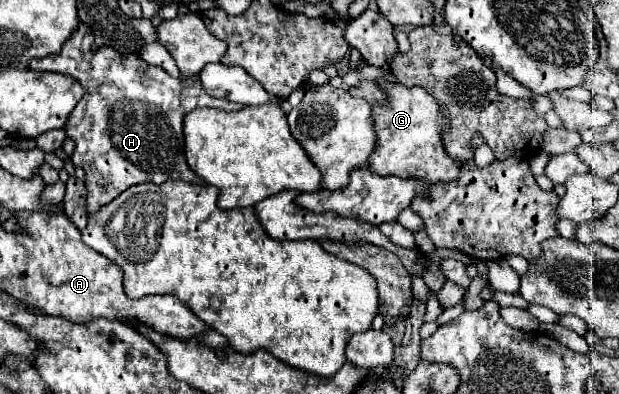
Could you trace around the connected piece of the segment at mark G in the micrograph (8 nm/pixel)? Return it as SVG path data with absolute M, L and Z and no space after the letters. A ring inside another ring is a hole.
M377 79L375 83L379 83L379 89L385 91L387 99L371 107L377 145L367 167L377 175L417 177L427 183L455 181L461 163L445 153L447 149L441 141L441 131L447 129L449 121L439 113L437 101L423 87L405 87L387 79Z

